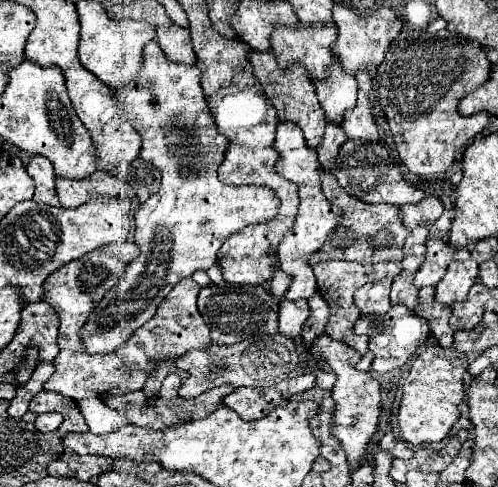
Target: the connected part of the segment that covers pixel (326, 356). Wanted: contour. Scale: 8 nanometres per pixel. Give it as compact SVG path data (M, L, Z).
M319 335L309 349L313 355L319 355L337 375L337 383L333 387L333 399L337 403L335 407L335 415L333 415L333 435L341 441L345 453L347 453L347 461L349 461L349 471L355 471L359 467L359 463L363 461L365 449L377 429L377 419L379 419L379 403L381 403L381 395L379 395L379 383L369 375L359 371L355 365L359 363L361 355L351 349L345 343L337 343L335 339L329 339L327 335Z

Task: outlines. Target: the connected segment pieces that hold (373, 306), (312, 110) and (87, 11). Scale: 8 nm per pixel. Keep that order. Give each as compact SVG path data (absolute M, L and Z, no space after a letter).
M389 277L359 287L353 297L355 297L355 305L359 307L361 315L385 315L391 307L389 287L391 287Z
M251 51L249 61L253 65L253 73L257 75L257 79L261 81L261 85L265 89L267 99L277 109L279 121L291 121L297 127L301 127L307 147L315 149L323 139L323 129L325 129L327 123L325 123L325 115L321 115L321 107L319 107L319 101L317 101L317 95L315 95L315 87L313 87L313 83L309 83L305 69L299 67L299 65L293 65L291 73L285 73L281 67L277 67L275 55L271 51L267 51L267 53Z
M77 1L79 13L79 59L85 69L89 69L99 81L109 87L119 87L129 83L141 69L141 49L155 37L155 27L137 21L117 21L111 19L105 7L97 1Z

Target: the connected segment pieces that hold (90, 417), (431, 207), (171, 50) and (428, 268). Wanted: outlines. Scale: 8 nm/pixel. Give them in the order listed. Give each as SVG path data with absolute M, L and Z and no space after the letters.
M81 399L77 405L79 405L79 411L83 413L91 433L97 433L97 435L111 433L111 431L123 429L125 423L129 425L129 419L125 417L123 411L111 409L101 399Z
M427 197L425 201L417 203L417 205L409 205L409 207L401 207L401 215L403 215L403 223L405 227L413 229L417 225L423 227L433 227L435 221L443 215L443 203L437 197Z
M175 23L171 27L159 27L157 29L157 43L163 49L165 57L173 63L181 65L195 65L195 51L191 45L189 29L177 27Z
M429 239L427 241L425 263L417 271L417 275L413 279L413 285L415 287L425 287L425 285L439 283L439 279L447 271L447 265L455 259L467 259L467 251L465 249L455 249L441 239Z

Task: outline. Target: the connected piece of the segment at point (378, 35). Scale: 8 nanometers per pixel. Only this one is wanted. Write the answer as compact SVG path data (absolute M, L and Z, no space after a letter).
M335 5L333 9L333 19L339 31L337 41L331 45L333 55L339 59L341 67L345 73L355 75L361 70L377 71L379 65L385 59L385 51L391 45L391 41L399 35L401 31L401 21L397 19L397 15L391 9L377 9L375 13L371 13L369 17L361 17L355 7L345 7L345 5Z

